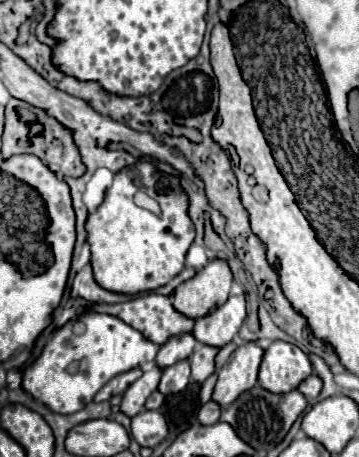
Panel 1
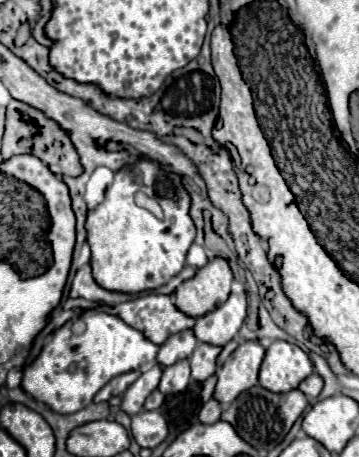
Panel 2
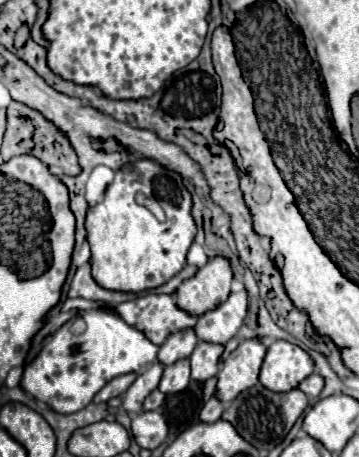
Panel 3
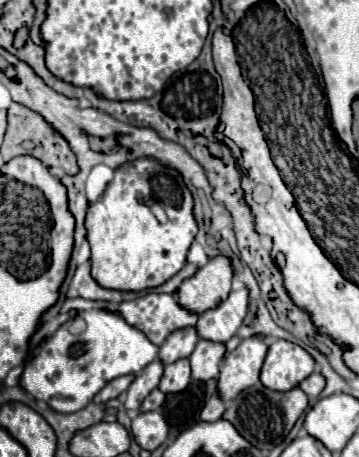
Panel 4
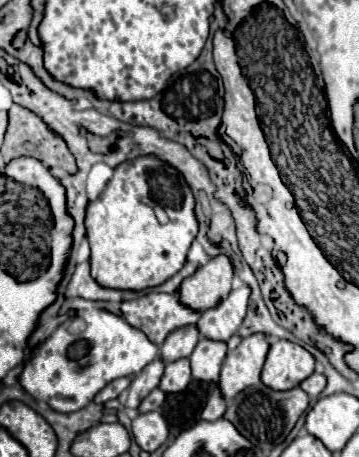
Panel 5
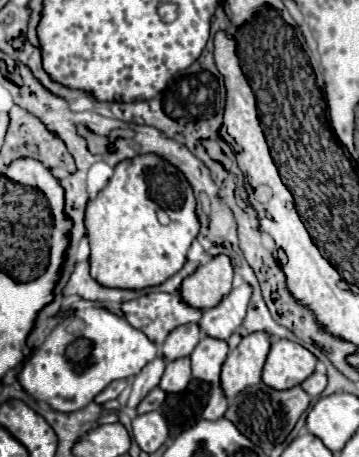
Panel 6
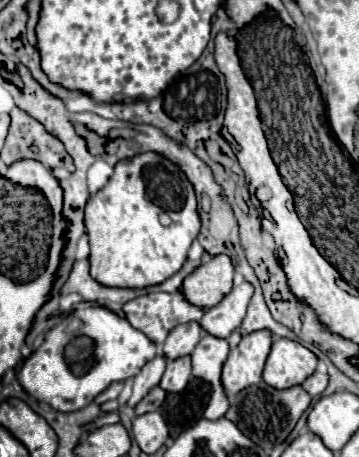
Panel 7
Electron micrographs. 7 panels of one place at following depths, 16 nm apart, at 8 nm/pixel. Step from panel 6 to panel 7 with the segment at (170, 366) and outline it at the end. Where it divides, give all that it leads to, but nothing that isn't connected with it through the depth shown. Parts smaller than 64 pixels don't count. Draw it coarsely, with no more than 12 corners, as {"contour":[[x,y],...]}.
{"contour":[[190,356],[170,360],[160,386],[182,392],[190,380]]}

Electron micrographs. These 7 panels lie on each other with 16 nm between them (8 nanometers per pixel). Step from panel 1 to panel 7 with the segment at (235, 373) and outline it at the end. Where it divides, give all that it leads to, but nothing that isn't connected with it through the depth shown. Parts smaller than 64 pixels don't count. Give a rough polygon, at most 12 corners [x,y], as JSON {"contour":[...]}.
{"contour":[[272,334],[242,336],[222,368],[226,392],[236,394],[262,380]]}

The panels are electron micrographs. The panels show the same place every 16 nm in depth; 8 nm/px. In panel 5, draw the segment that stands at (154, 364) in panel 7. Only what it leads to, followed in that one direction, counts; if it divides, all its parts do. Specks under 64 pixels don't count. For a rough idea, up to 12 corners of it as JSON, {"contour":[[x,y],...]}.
{"contour":[[162,358],[152,360],[134,376],[128,408],[138,408],[154,390],[164,372]]}

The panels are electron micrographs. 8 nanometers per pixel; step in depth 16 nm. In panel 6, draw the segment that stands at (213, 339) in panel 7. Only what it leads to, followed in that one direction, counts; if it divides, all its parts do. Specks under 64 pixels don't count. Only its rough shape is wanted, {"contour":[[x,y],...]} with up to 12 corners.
{"contour":[[202,336],[192,360],[192,376],[220,386],[228,356],[226,340]]}

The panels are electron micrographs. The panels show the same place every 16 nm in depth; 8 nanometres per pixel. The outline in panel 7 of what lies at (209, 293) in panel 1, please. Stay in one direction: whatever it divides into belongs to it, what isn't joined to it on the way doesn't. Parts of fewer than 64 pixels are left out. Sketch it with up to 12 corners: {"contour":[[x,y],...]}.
{"contour":[[218,254],[182,284],[196,306],[212,308],[232,290],[234,266]]}

